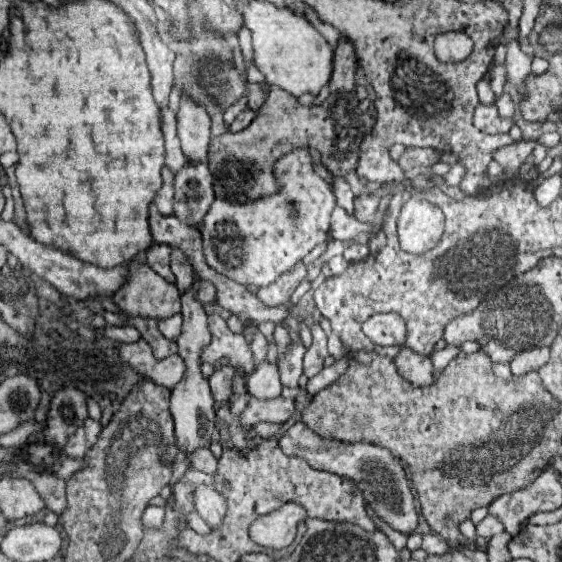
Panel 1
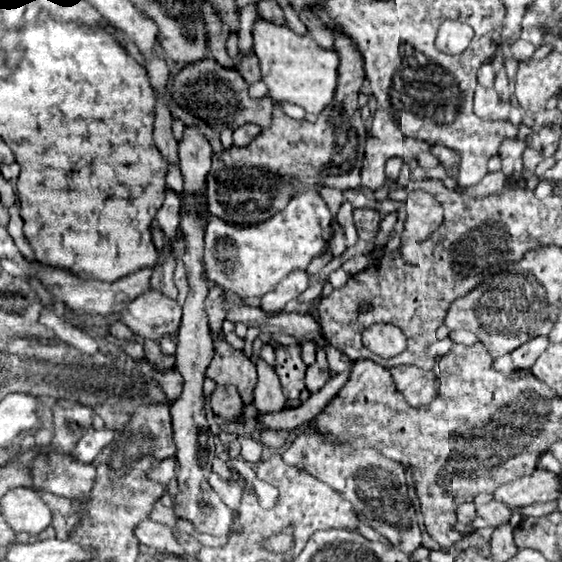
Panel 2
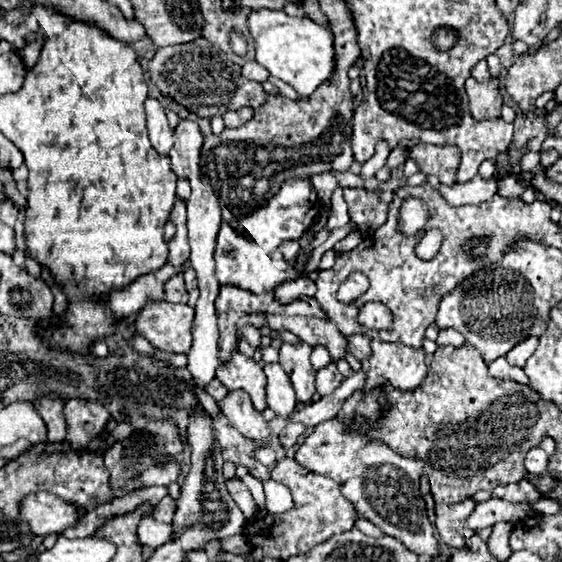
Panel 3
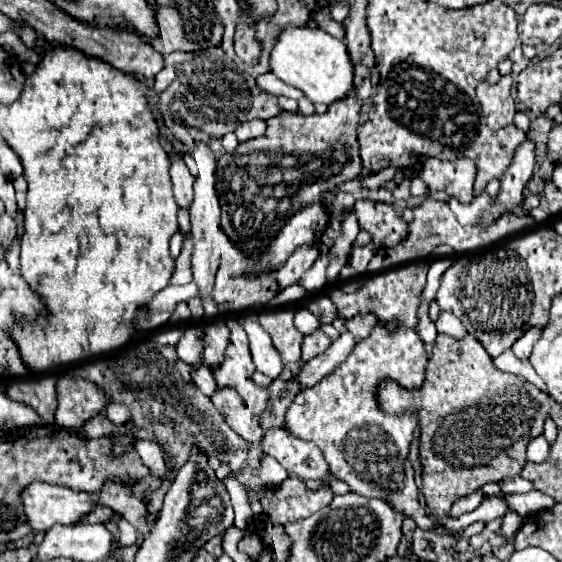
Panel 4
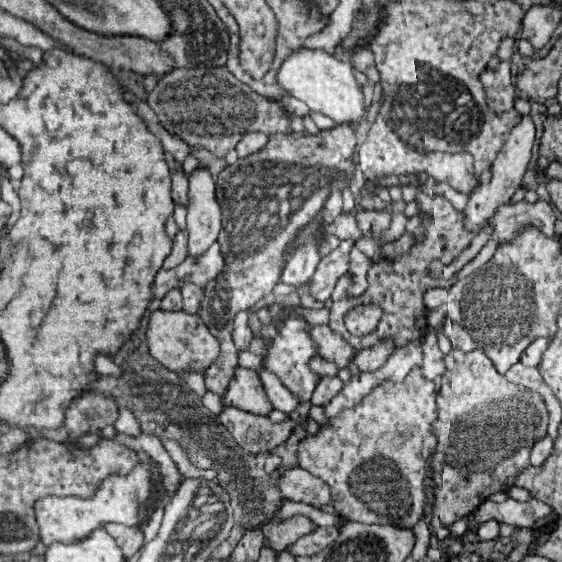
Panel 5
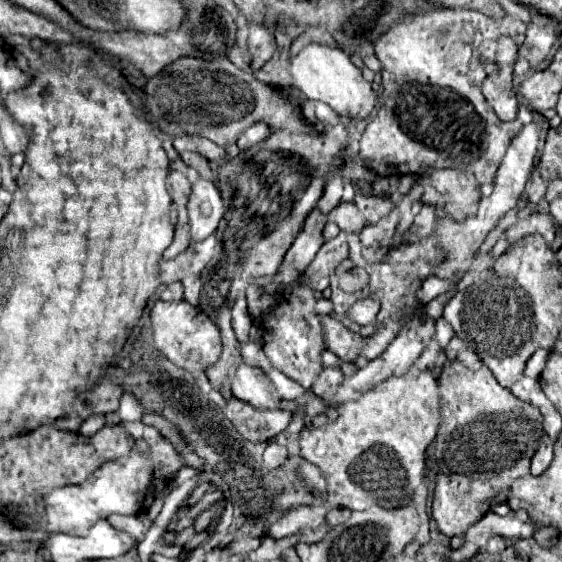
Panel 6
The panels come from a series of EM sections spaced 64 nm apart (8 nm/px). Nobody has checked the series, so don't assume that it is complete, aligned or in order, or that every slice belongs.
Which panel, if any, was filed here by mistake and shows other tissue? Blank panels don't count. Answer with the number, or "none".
none

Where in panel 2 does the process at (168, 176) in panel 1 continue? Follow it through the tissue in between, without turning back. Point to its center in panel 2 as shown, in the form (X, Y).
(168, 217)

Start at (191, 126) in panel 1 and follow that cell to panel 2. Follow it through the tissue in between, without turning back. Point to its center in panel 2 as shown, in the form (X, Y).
(195, 152)

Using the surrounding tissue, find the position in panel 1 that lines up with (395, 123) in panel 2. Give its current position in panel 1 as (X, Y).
(395, 112)

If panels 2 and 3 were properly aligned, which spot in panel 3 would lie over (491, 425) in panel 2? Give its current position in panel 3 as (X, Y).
(482, 425)

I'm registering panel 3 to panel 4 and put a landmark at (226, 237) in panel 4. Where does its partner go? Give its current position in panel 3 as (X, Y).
(231, 242)

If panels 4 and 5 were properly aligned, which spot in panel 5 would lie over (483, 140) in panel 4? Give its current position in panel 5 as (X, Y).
(481, 129)

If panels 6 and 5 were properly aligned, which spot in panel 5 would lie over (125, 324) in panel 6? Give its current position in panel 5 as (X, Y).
(126, 335)

